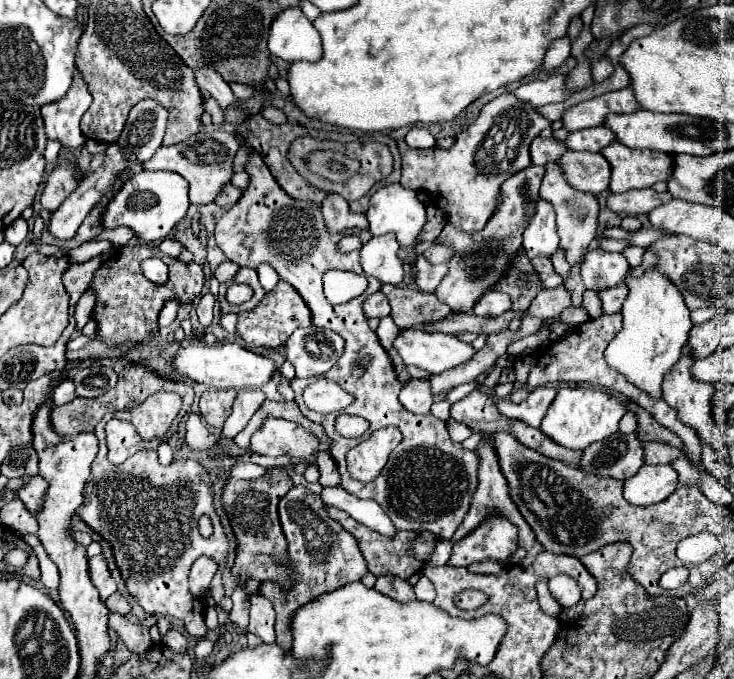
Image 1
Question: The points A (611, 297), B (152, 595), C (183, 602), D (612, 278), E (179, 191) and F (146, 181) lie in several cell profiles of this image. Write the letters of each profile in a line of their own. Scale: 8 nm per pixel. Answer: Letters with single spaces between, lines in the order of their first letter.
A
B C
D
E F

